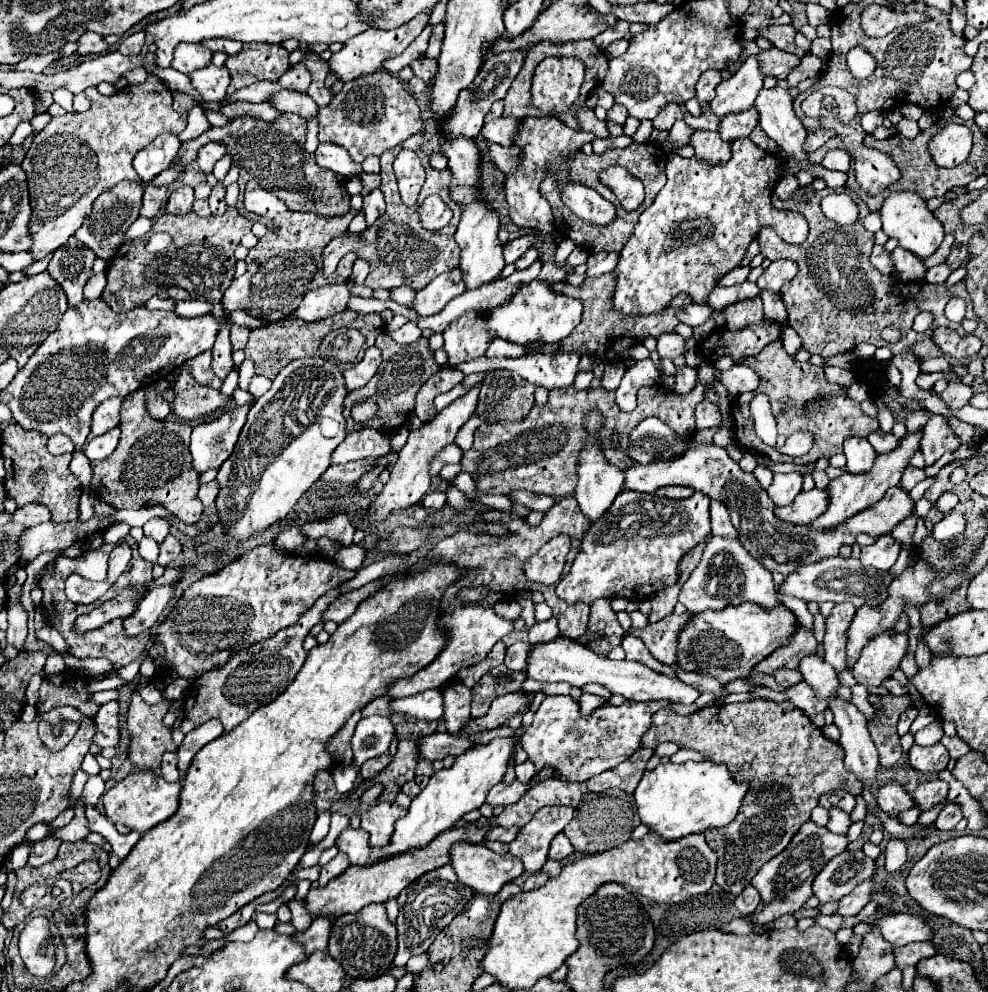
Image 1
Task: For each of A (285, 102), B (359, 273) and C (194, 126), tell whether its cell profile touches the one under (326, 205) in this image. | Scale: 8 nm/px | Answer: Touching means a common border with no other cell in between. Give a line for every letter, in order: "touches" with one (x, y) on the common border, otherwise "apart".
A: touches (295, 114)
B: apart
C: touches (199, 135)

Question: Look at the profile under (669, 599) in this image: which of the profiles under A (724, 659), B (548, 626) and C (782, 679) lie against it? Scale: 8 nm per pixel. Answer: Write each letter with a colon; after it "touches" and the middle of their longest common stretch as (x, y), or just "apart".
A: apart
B: apart
C: apart

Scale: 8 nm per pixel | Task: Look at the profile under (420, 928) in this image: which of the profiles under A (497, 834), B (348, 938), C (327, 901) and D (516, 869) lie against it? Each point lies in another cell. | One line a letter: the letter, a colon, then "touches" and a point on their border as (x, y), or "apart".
A: apart
B: touches (397, 943)
C: touches (421, 876)
D: touches (459, 879)

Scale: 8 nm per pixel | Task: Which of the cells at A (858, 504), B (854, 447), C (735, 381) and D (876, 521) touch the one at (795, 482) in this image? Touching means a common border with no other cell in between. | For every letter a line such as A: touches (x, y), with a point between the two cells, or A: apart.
A: apart
B: apart
C: apart
D: touches (770, 498)

